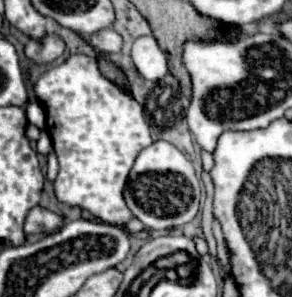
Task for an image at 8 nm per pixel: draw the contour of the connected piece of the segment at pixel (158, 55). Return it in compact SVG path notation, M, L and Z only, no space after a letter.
M140 36L132 46L132 60L136 70L152 82L162 80L168 74L166 54L158 46L154 36Z

